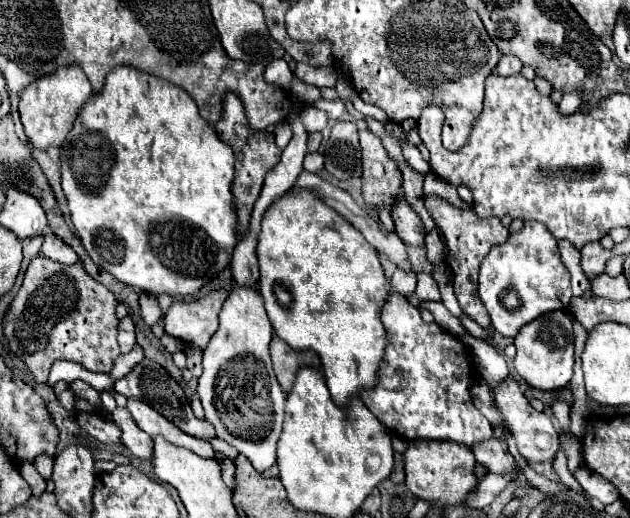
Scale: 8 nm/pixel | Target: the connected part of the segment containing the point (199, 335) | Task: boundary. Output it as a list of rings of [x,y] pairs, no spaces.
[[[221,289],[199,301],[173,303],[165,315],[165,333],[205,349],[211,335],[217,331],[217,315],[227,295],[229,291]]]

